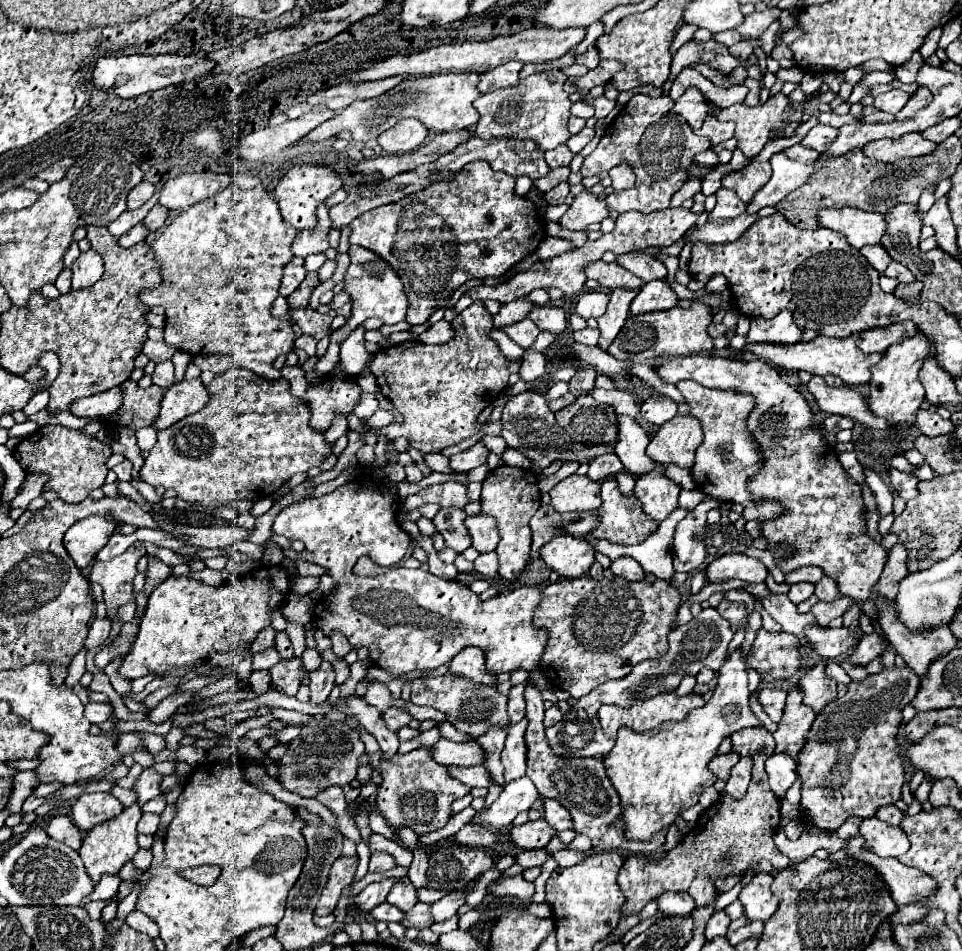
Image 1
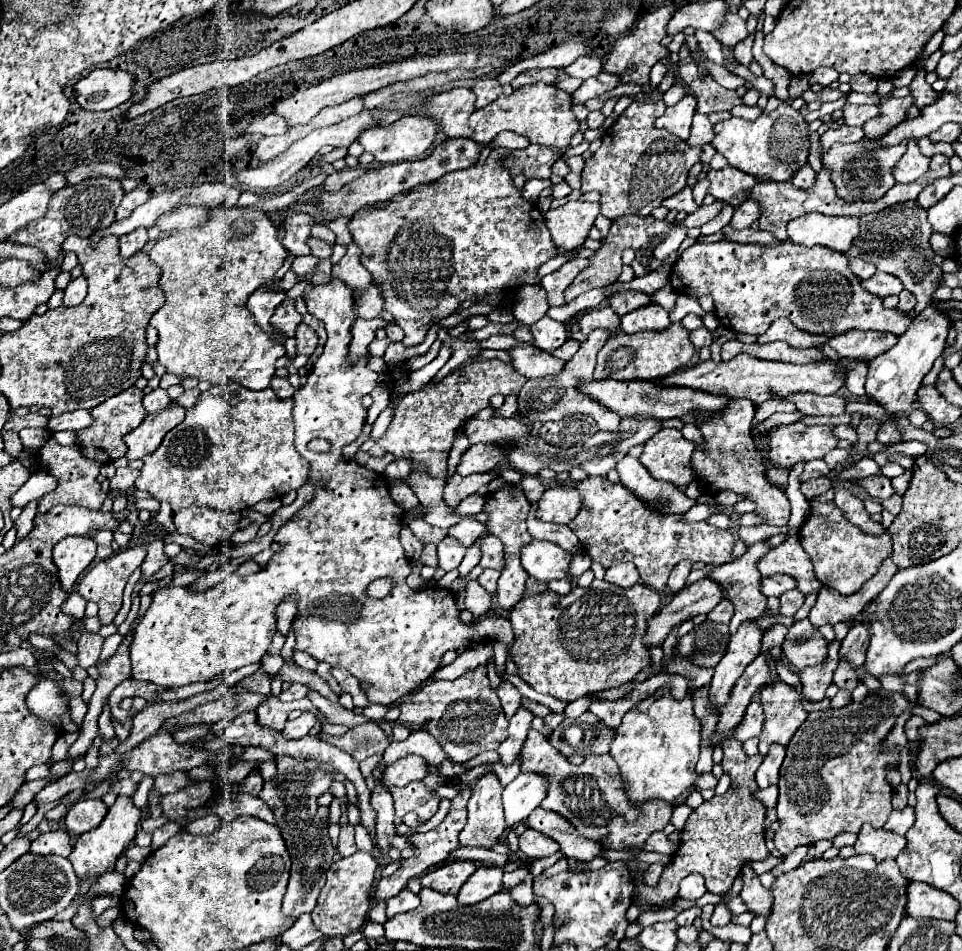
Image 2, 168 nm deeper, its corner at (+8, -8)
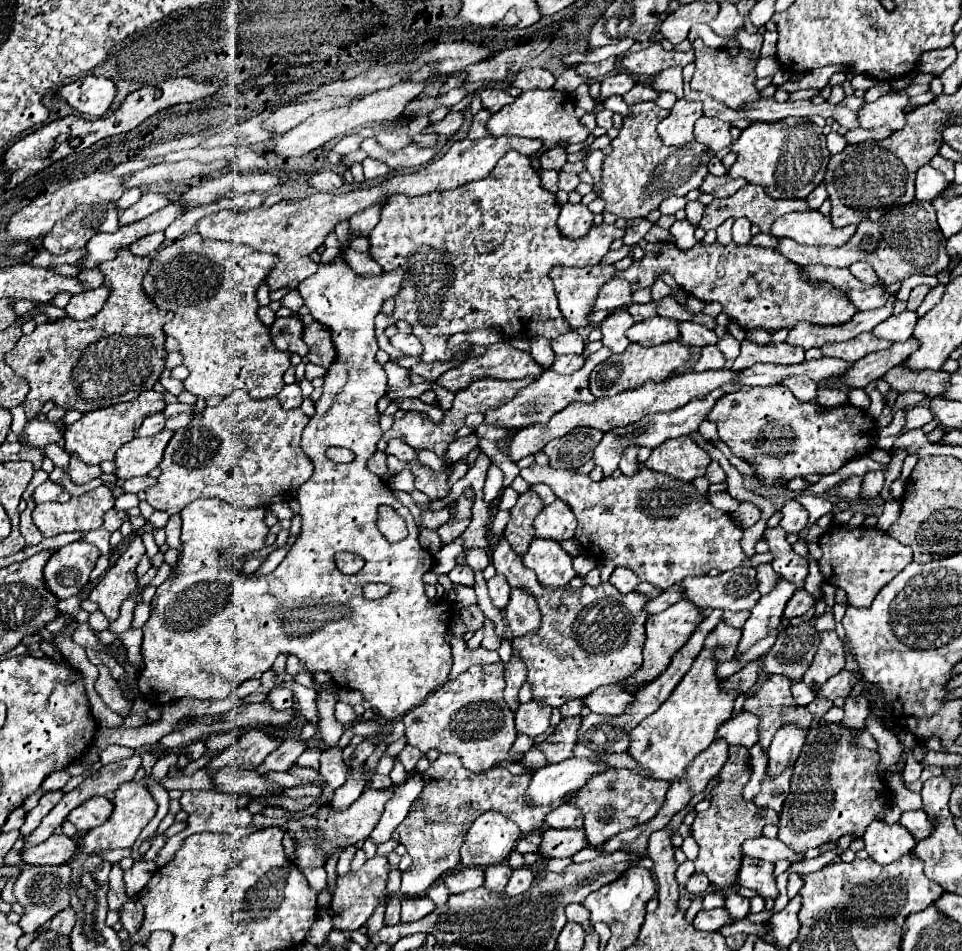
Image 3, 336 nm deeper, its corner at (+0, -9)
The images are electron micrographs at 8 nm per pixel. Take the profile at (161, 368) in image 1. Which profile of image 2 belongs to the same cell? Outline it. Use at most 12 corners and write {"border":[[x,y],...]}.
{"border":[[154,389],[144,395],[142,405],[146,413],[166,409],[168,399],[164,389]]}

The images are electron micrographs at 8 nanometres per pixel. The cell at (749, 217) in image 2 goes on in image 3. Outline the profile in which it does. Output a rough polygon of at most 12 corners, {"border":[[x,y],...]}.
{"border":[[748,218],[734,222],[732,236],[736,244],[748,244],[752,222]]}

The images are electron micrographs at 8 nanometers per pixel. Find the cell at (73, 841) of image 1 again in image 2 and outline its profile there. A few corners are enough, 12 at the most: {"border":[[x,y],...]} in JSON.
{"border":[[62,829],[38,835],[34,855],[62,855],[72,851],[70,835]]}

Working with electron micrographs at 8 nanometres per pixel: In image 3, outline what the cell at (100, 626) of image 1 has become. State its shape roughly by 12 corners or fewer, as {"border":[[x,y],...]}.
{"border":[[98,610],[90,614],[90,626],[96,632],[108,630],[108,618]]}

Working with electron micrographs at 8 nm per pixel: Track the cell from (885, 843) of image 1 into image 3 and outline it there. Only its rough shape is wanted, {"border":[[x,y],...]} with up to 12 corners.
{"border":[[872,822],[866,852],[888,864],[916,846],[900,824]]}

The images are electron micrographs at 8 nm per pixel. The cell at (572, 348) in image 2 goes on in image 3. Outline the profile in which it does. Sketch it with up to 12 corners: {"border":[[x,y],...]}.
{"border":[[556,356],[552,370],[572,374],[584,364],[584,356]]}

